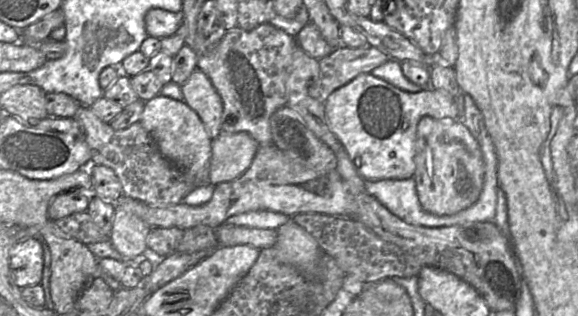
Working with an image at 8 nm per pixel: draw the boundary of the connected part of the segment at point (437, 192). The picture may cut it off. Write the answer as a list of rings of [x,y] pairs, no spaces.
[[[422,117],[416,129],[416,169],[413,175],[422,208],[434,215],[453,215],[479,198],[484,183],[484,161],[477,140],[462,122]]]

